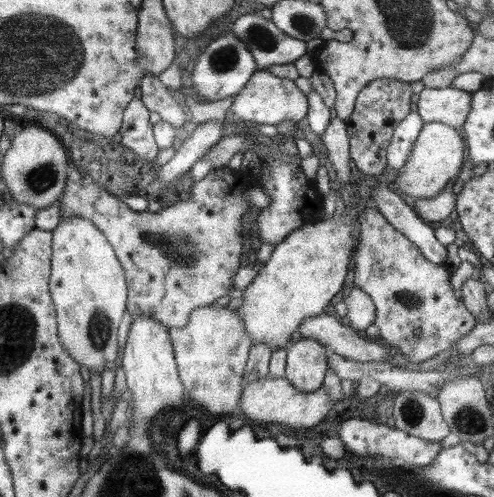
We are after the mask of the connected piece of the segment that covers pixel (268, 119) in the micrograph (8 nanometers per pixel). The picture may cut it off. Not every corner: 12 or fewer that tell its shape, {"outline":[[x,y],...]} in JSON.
{"outline":[[256,69],[229,107],[250,124],[306,118],[289,78]]}

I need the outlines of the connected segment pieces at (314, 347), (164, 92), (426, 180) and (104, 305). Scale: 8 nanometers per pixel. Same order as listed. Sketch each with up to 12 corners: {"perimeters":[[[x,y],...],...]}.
{"perimeters":[[[287,346],[285,380],[302,393],[323,386],[326,346]],[[154,74],[140,79],[138,94],[146,108],[181,130],[189,119]],[[425,123],[394,180],[408,196],[436,198],[459,176],[461,131]],[[86,218],[52,231],[49,290],[64,350],[115,363],[125,270]]]}

